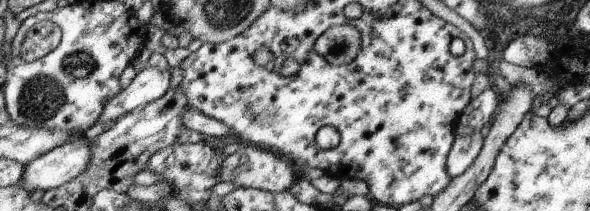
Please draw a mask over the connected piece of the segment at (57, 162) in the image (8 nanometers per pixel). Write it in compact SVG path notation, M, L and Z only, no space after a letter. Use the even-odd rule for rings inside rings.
M85 136L73 143L64 143L49 152L34 158L31 162L23 165L21 178L17 181L17 186L23 190L33 190L34 192L45 192L49 189L57 188L63 183L69 182L80 172L85 170L87 161L90 159L90 142Z

